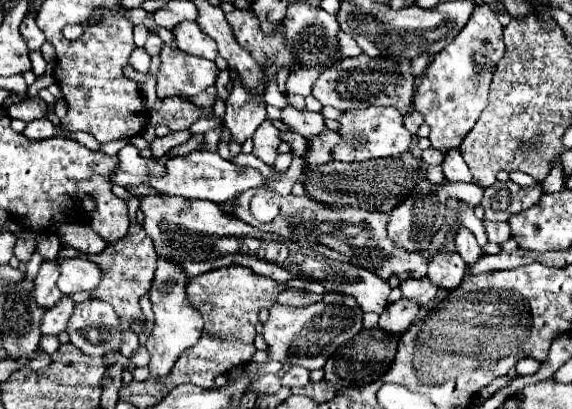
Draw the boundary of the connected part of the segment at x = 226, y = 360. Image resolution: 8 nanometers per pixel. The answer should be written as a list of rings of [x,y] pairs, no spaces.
[[[237,264],[211,270],[207,274],[201,274],[199,278],[189,280],[187,298],[191,306],[205,316],[205,330],[197,346],[185,350],[181,360],[181,368],[189,366],[191,362],[191,368],[197,370],[197,376],[177,376],[177,384],[191,382],[195,386],[211,388],[213,380],[219,374],[249,364],[253,354],[257,352],[253,340],[255,340],[255,326],[259,324],[259,310],[275,306],[279,294],[281,290],[277,282],[267,280],[255,274],[251,268],[237,266]]]

